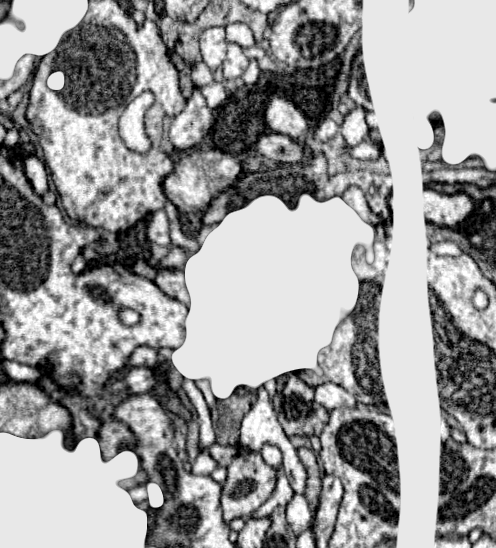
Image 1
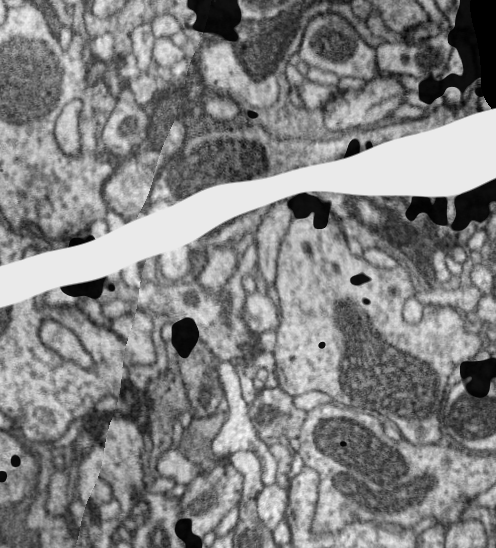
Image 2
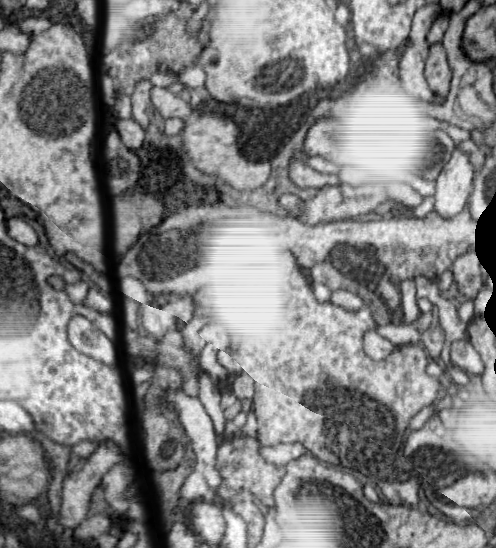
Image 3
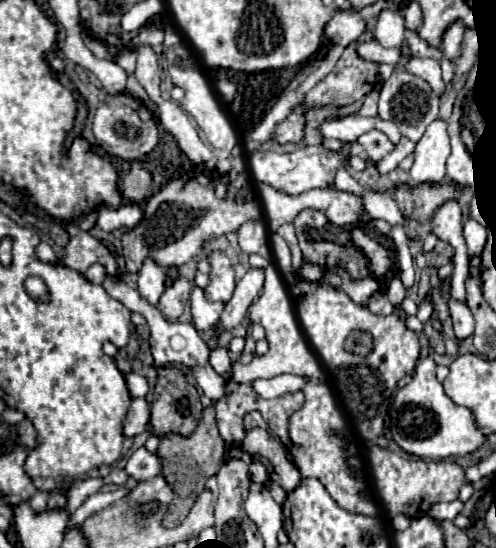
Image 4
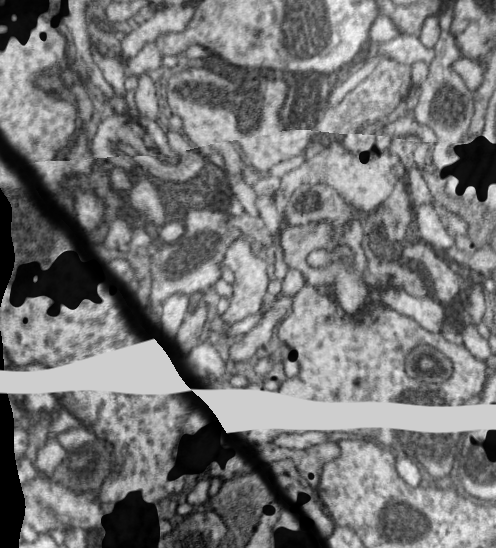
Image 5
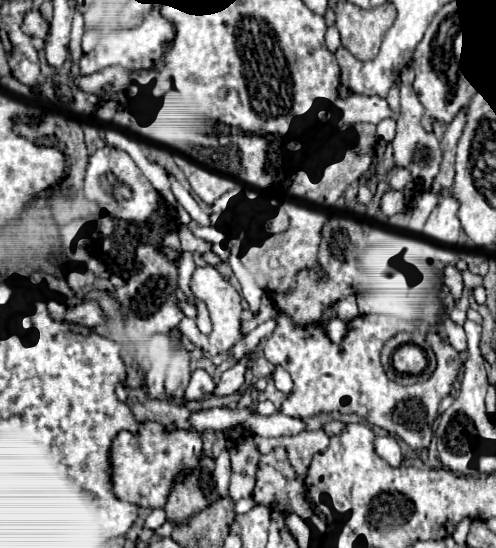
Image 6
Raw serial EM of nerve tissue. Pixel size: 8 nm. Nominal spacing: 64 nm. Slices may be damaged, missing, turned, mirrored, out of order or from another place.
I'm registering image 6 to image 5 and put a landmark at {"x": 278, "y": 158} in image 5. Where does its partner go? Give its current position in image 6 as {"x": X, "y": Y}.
{"x": 225, "y": 188}

